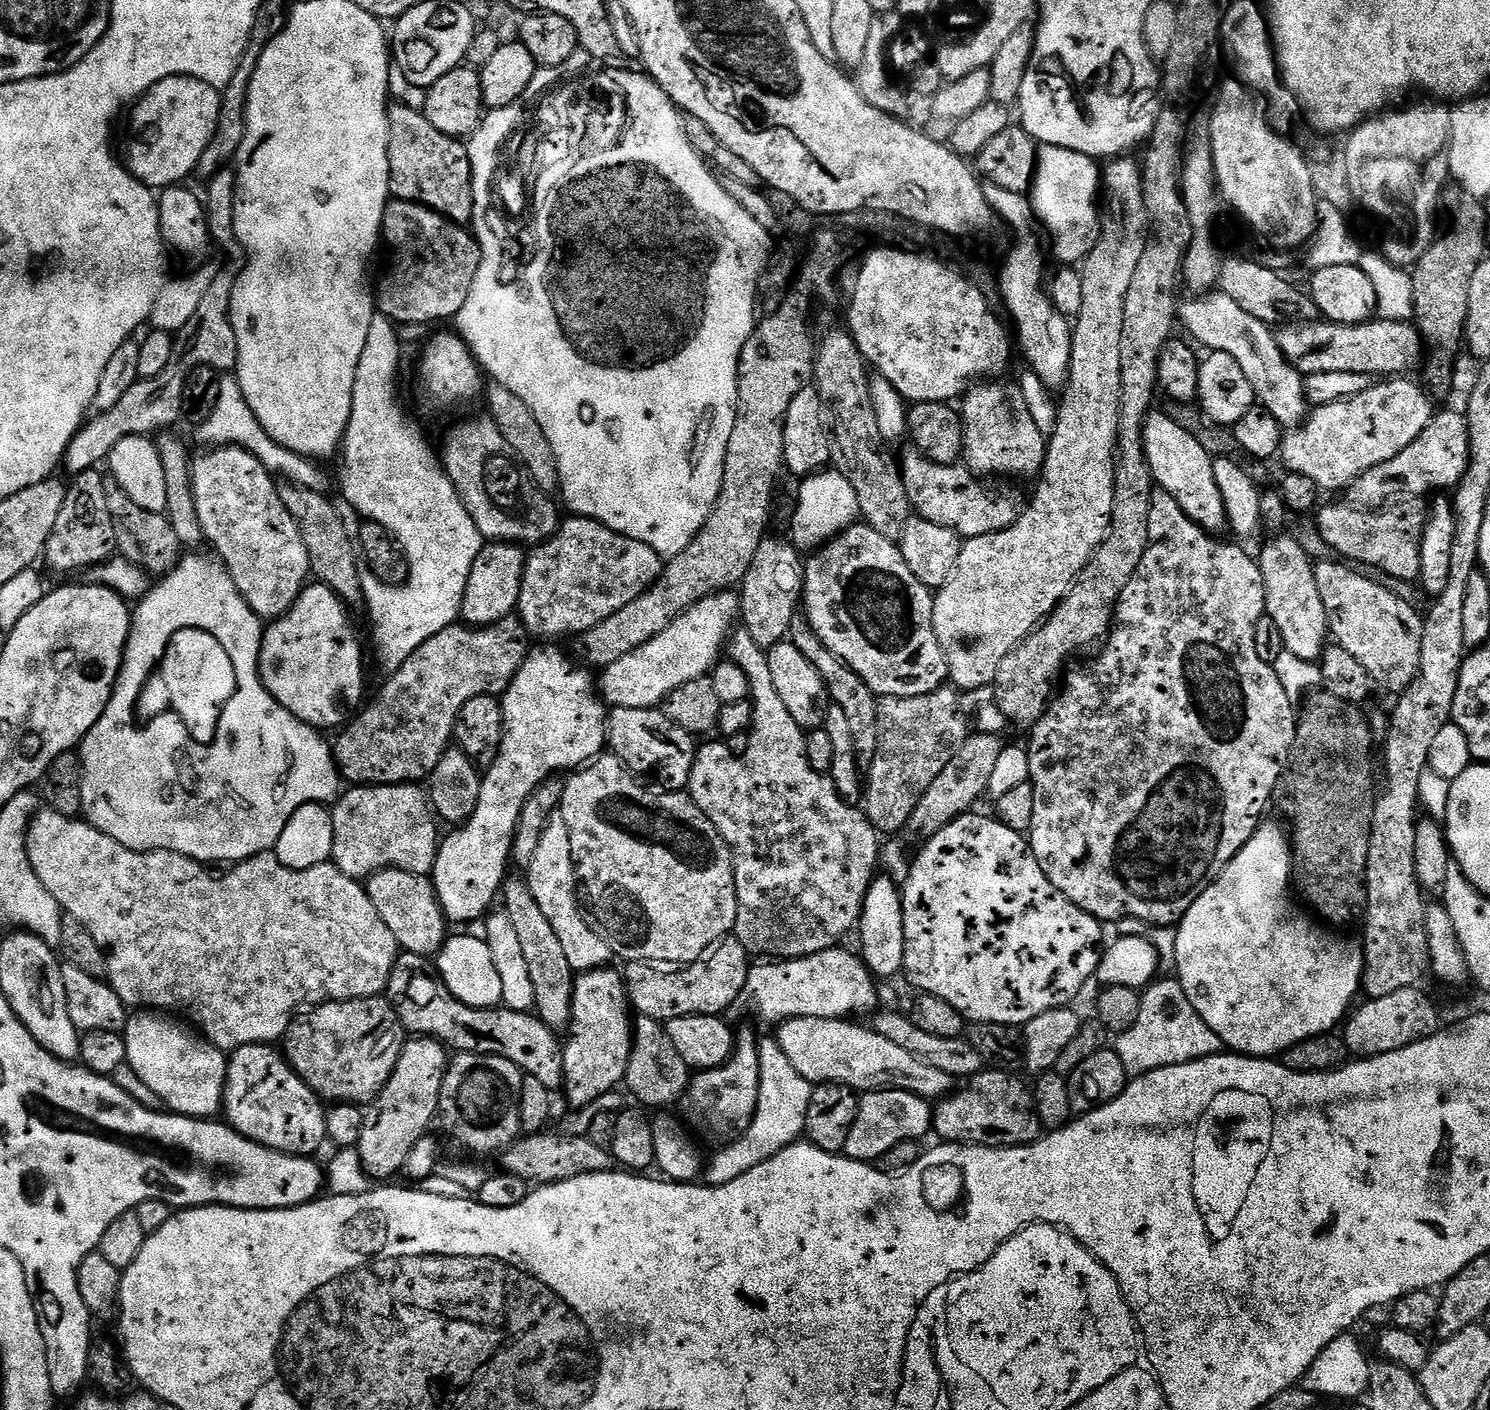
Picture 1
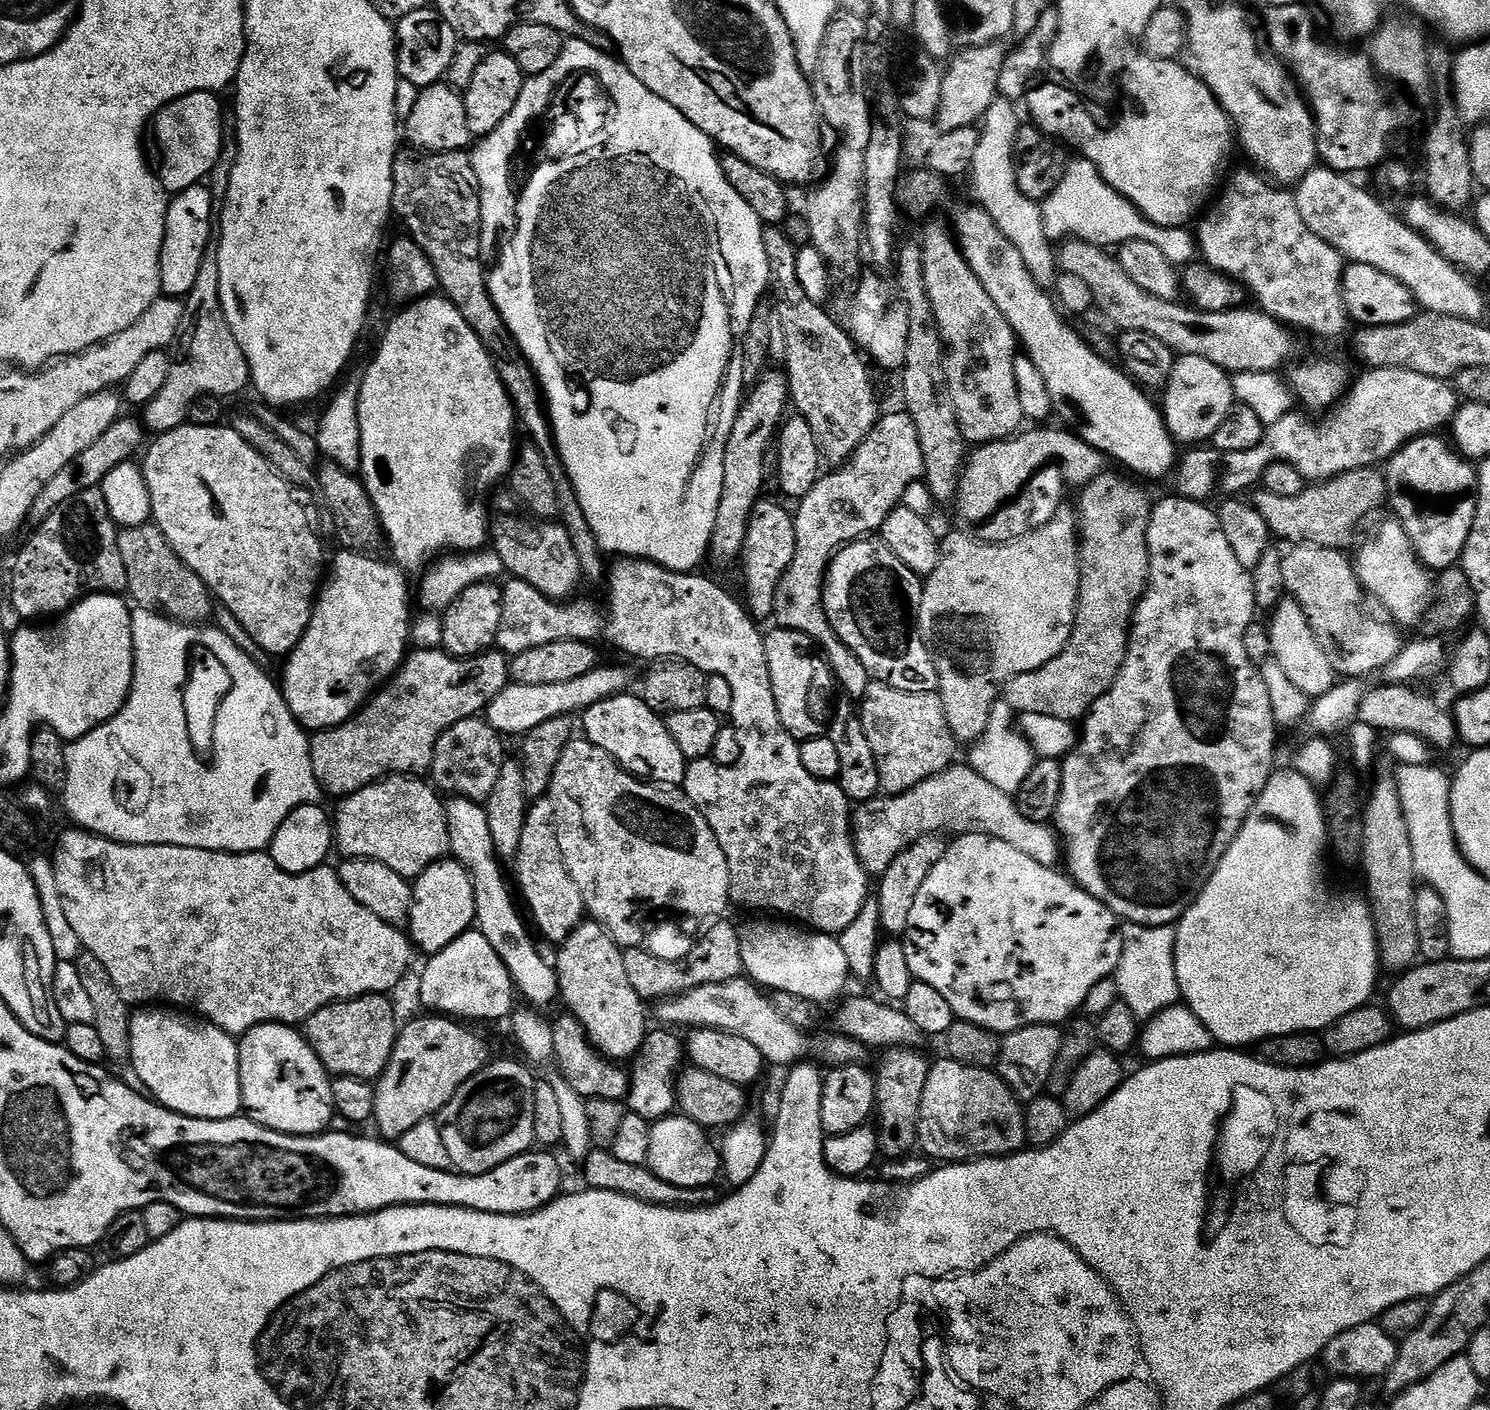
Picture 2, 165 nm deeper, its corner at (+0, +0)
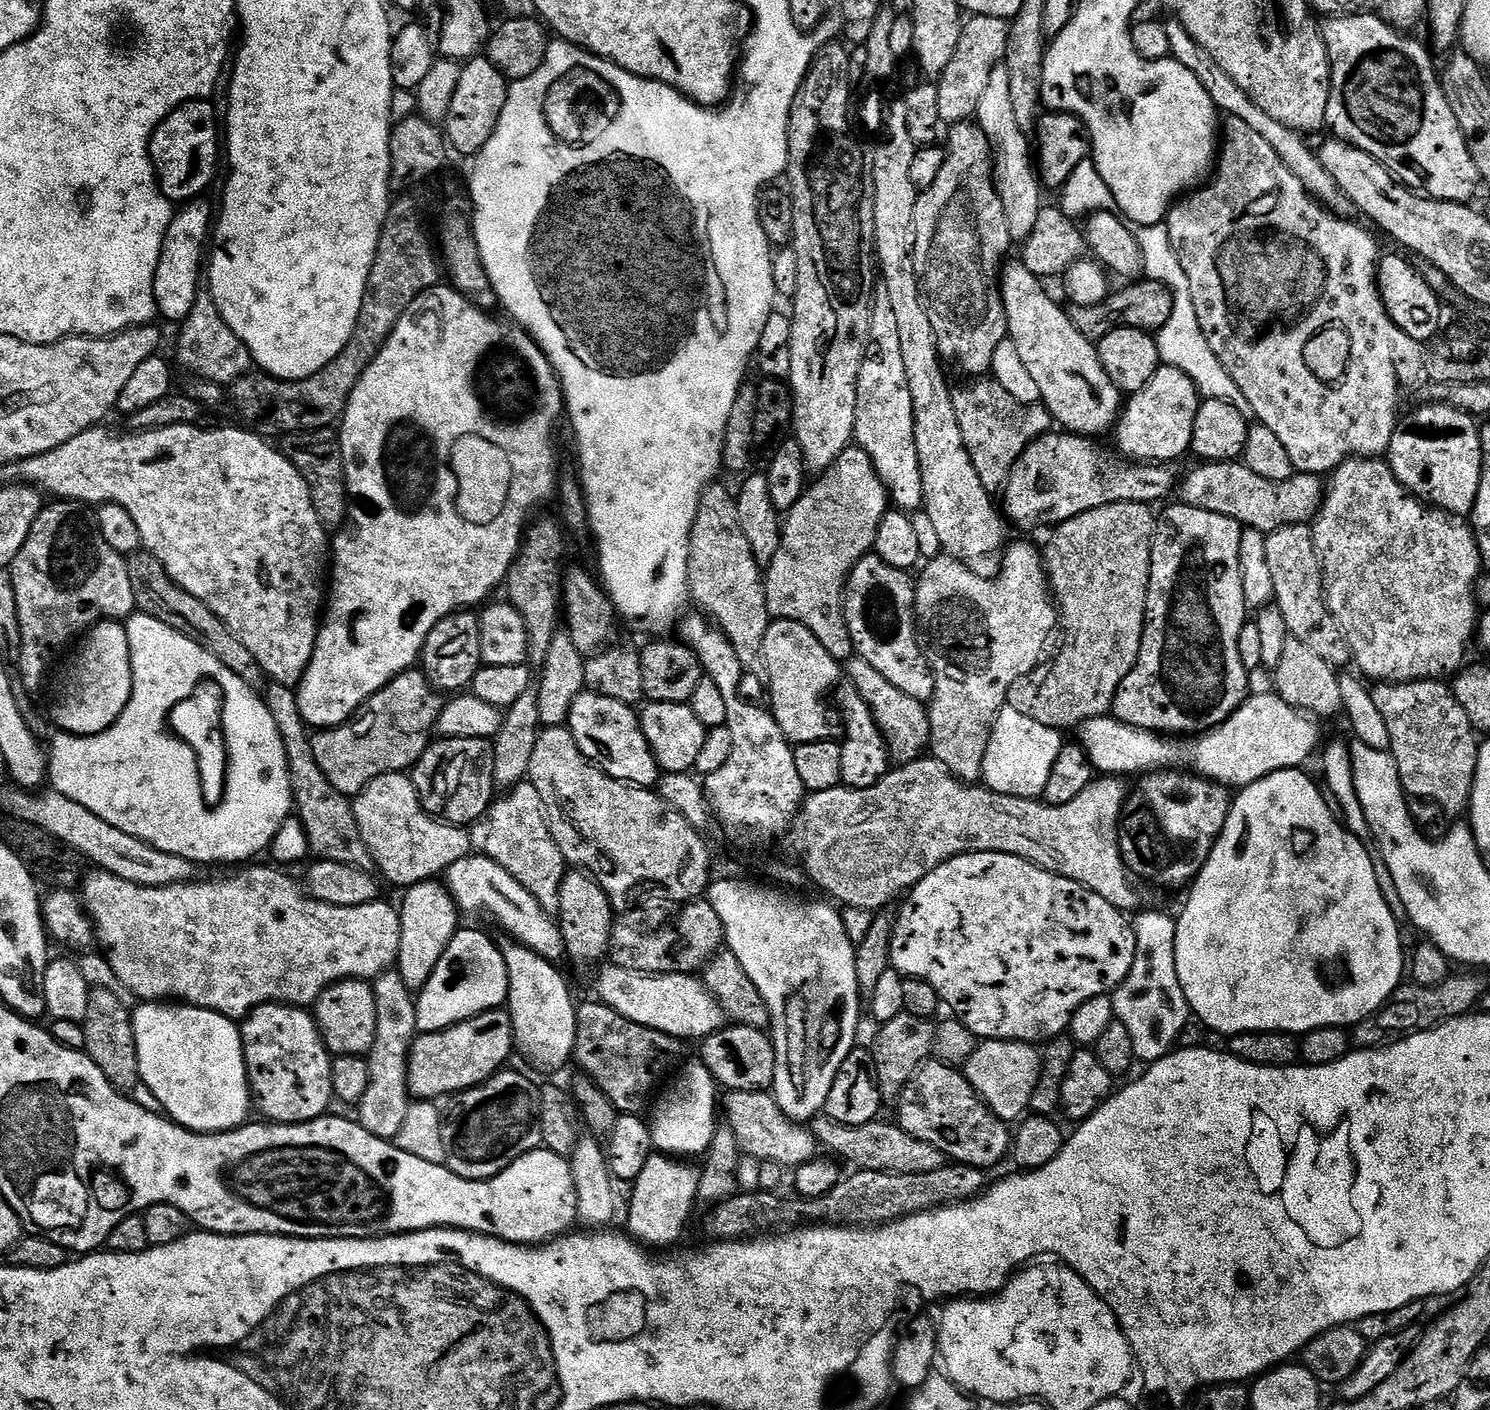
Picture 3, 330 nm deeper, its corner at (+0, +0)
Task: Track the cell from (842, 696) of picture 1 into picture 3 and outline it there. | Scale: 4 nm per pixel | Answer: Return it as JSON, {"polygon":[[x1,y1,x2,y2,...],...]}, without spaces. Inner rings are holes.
{"polygon":[[855,446,838,454,836,461,813,480,816,481,813,484,811,481,800,501,783,517,780,545,763,573,766,606,772,620,789,620,806,626,806,630,810,630,810,634,814,634,814,638,826,646,835,660,847,662,853,659,854,649,844,617,844,585,855,564,873,551,878,526,890,510,890,497,871,458]]}

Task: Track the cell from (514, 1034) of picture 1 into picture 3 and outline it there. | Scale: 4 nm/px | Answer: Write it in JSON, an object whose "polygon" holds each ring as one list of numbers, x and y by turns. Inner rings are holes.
{"polygon":[[592,1000,581,1003,576,1009,575,1063,580,1063,579,1071,590,1077,602,1094,610,1098,617,1113,643,1113,657,1091,656,1079,663,1074,667,1064,679,1058,681,1041,664,1032,650,1030,650,1026,638,1026,638,1022,622,1018,622,1014,610,1006]]}

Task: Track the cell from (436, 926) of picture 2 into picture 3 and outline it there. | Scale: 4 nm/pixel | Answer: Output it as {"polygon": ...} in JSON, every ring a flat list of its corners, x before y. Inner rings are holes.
{"polygon":[[439,879,423,880,403,893,404,901,398,904,400,914,400,945,395,971,402,974,402,982,414,994,418,994,430,982,430,974,438,966,446,946,461,927,461,913,447,887]]}

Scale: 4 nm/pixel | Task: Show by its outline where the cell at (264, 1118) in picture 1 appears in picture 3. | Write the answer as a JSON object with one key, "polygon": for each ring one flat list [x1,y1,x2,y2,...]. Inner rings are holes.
{"polygon":[[264,1004,261,1008,255,1008,248,1013,239,1025,240,1040,244,1043,244,1065,248,1071,248,1087,254,1097,255,1103,260,1104,260,1108,265,1112,269,1121,277,1124,305,1124,307,1120,316,1120,329,1111,328,1103,333,1103,332,1083,330,1082,330,1070,332,1069,332,1056,328,1047,324,1044,324,1039,320,1037,320,1031,316,1025,315,1015,311,1011,300,1006,289,1006,287,1004]]}

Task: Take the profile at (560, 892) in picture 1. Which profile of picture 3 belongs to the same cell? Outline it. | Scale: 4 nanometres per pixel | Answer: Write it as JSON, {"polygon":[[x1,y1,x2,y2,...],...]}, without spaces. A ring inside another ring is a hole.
{"polygon":[[530,782,516,784,488,810,488,837,483,851,502,866,534,896,545,910,558,909,558,890,566,871,564,855,558,850,544,819,544,807,538,790]]}

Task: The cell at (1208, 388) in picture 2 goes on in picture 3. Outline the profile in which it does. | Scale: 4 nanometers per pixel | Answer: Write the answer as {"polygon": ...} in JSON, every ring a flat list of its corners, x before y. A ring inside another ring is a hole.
{"polygon":[[1161,366,1142,390,1131,393,1114,425,1119,455,1136,462,1173,462,1192,446,1194,418,1202,397,1182,370]]}

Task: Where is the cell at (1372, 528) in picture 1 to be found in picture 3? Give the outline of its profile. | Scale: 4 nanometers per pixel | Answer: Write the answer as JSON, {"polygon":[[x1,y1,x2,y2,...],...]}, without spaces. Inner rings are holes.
{"polygon":[[1200,462,1197,468,1189,470,1178,484,1179,499,1198,510,1210,510,1210,514,1222,514,1234,518,1244,528,1257,528,1262,533,1276,532,1287,524,1308,524,1320,511,1322,503,1322,480,1316,474,1293,474,1289,480,1279,484,1266,478,1258,478,1254,470,1247,468,1243,462]]}

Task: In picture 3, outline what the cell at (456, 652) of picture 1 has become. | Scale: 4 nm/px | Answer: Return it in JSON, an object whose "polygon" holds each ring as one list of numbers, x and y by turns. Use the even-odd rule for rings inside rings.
{"polygon":[[423,671,398,674,385,688,373,694,351,720,342,722,337,728,319,729,311,737,315,762,331,786,349,798,359,796,370,781,382,774,407,773,415,768,428,749,436,720,445,706,445,701,439,698]]}

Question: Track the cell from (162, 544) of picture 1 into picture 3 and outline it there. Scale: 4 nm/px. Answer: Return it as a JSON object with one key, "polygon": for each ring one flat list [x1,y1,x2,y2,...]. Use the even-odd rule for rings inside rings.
{"polygon":[[141,550,133,552,127,557,127,561,130,586,134,590,134,602,139,611,166,622,174,630,178,630,183,636,202,646,202,650,214,654,214,658,218,658,218,662,222,662,226,670,234,670,234,674,238,674,238,678,242,678,242,682,246,682,251,688,260,690,265,687,266,677,258,666,254,654,250,654,250,650,242,646,240,639,228,629,226,622,222,622,222,618,214,614,214,610,210,610,210,606,206,606,206,602,198,602,194,594,176,585,170,578,170,574,166,574,158,558]]}

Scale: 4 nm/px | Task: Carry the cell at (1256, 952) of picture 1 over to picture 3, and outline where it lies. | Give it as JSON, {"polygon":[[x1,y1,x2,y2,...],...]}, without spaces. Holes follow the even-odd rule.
{"polygon":[[1297,768,1282,769,1281,772,1270,773,1260,781,1254,782,1252,785,1246,785,1235,793,1232,808,1228,812,1228,817,1224,822,1223,828,1220,829,1220,836,1216,839,1216,845,1212,848,1212,853,1208,855,1208,861,1202,866,1202,870,1196,875,1196,879,1190,885,1192,893,1188,896,1188,901,1184,904,1180,916,1176,920,1176,945,1174,946,1174,962,1178,970,1178,982,1182,986,1182,994,1186,994,1186,1002,1188,1003,1191,1015,1201,1020,1199,1023,1205,1029,1209,1028,1212,1032,1221,1032,1224,1038,1231,1038,1239,1034,1239,1032,1290,1032,1293,1034,1303,1034,1313,1032,1316,1028,1344,1028,1345,1026,1355,1026,1367,1021,1369,1018,1375,1017,1376,1013,1388,1003,1388,999,1394,994,1394,990,1399,988,1406,976,1406,948,1400,945,1400,927,1401,925,1394,918,1394,914,1390,910,1390,906,1386,906,1386,898,1382,894,1382,890,1378,886,1378,878,1376,877,1377,861,1374,859,1373,853,1364,849,1364,844,1352,832,1347,832,1338,821,1332,817,1332,812,1328,809,1329,801,1326,799,1325,793,1322,791,1321,785,1311,780,1304,773,1304,770]]}

